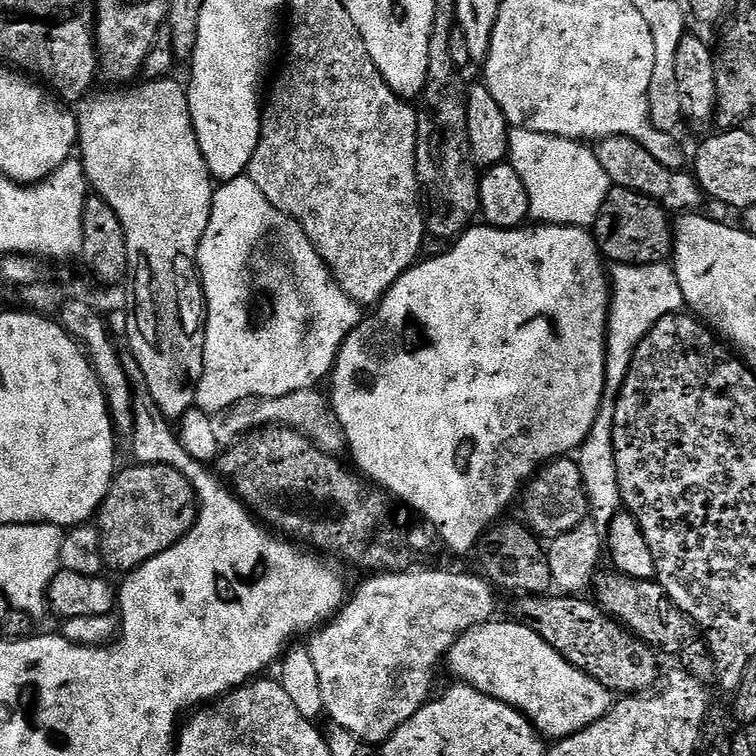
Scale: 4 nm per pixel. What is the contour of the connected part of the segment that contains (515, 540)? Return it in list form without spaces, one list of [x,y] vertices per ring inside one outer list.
[[[504,523],[493,524],[476,543],[474,557],[476,556],[477,562],[480,563],[479,571],[484,579],[497,589],[505,588],[508,592],[529,596],[545,595],[553,581],[541,541],[537,539],[532,529],[523,523]]]

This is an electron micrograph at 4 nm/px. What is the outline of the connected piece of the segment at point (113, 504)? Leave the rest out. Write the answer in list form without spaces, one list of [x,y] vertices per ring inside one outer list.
[[[137,464],[121,467],[113,475],[98,513],[104,563],[127,574],[150,558],[179,542],[196,519],[198,501],[192,484],[168,464]]]

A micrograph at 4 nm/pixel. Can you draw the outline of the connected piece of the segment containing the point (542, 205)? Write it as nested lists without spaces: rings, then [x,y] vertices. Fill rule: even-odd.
[[[512,128],[508,134],[506,160],[525,187],[529,198],[529,217],[542,224],[565,224],[583,229],[595,225],[596,215],[614,186],[606,170],[598,166],[595,151],[579,140]]]

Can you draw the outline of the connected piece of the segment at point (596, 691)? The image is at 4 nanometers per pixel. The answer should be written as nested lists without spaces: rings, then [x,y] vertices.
[[[493,618],[487,624],[475,624],[468,632],[464,632],[454,642],[446,657],[446,668],[453,672],[455,679],[461,684],[468,684],[490,698],[498,698],[506,702],[530,721],[541,737],[555,742],[581,732],[586,726],[598,722],[612,709],[613,693],[594,678],[590,678],[582,670],[578,670],[554,646],[550,646],[534,630],[522,626],[511,619]]]

